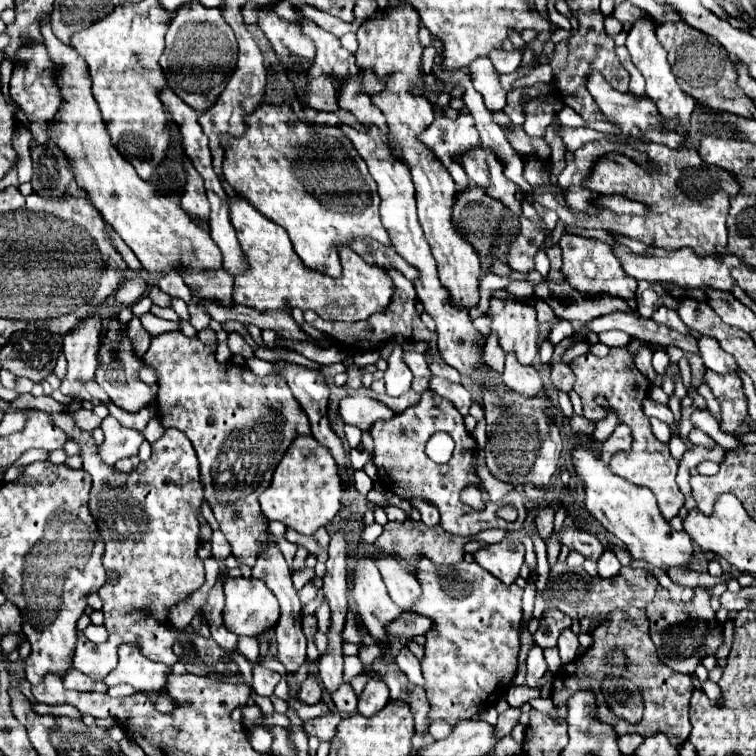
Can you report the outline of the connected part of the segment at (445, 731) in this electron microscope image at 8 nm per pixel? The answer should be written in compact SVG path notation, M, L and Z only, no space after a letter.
M436 720L436 722L430 724L430 736L434 740L444 740L444 738L448 738L450 732L452 732L452 726L446 724L444 720Z

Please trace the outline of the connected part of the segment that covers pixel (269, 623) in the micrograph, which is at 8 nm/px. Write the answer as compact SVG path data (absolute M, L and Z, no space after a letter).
M228 578L224 582L224 596L224 626L238 636L258 636L278 622L280 608L276 596L268 590L268 586L264 586L264 582L258 582L256 578Z

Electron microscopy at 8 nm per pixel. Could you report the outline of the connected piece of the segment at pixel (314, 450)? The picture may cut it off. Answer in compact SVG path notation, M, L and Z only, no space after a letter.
M298 434L276 466L268 490L262 492L260 506L266 520L278 520L300 534L314 534L336 516L342 506L342 492L344 484L330 450L314 436Z

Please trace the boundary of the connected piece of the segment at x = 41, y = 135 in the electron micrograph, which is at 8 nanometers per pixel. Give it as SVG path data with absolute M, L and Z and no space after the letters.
M26 42L18 50L18 62L10 80L10 96L30 118L30 132L36 138L36 142L44 144L48 140L46 122L56 114L60 106L60 90L56 90L56 78L52 78L52 60L48 58L44 42Z

